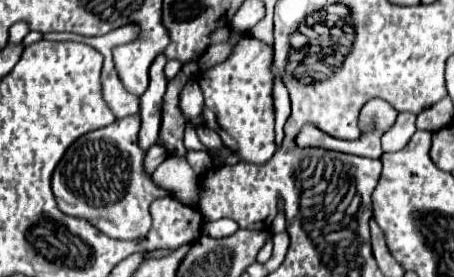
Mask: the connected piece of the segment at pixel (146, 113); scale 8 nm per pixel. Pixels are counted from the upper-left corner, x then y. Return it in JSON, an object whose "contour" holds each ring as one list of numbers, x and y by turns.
{"contour":[[157,55,155,61,149,67,149,87,139,97,139,117,141,117,141,129,139,129,139,147,147,151,151,145,157,143,159,135,159,123,161,123,161,97,165,93,167,79,163,75,167,59,163,55]]}

